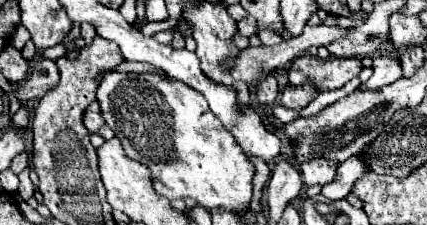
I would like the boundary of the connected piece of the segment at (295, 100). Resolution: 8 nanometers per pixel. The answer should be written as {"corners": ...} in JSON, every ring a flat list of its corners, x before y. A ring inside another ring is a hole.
{"corners":[[286,85,282,91,282,105,290,109,302,109,314,99,314,85,302,85,302,87,292,87]]}

